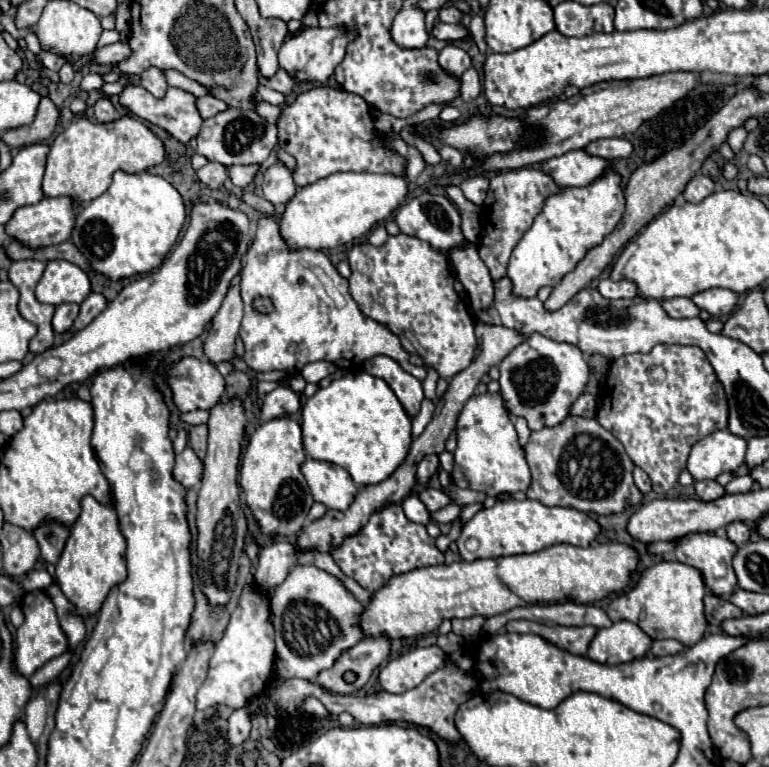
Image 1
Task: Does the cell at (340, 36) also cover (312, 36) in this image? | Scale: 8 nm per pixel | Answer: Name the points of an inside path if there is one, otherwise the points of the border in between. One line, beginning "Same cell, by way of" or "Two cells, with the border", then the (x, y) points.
Same cell, by way of (332, 32)

